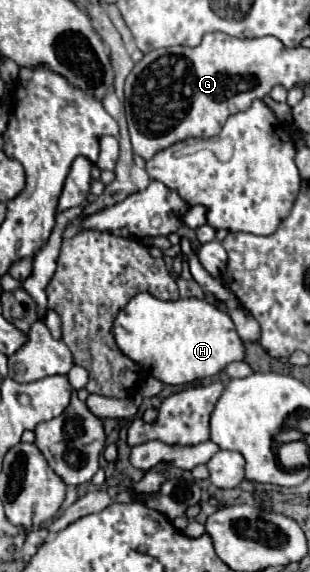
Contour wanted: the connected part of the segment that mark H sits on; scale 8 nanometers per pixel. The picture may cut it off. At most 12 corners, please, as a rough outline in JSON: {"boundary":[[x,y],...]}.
{"boundary":[[136,294],[118,348],[170,386],[244,358],[228,314]]}

